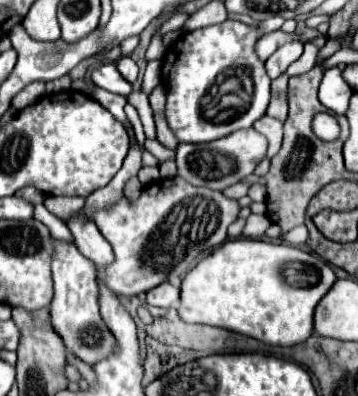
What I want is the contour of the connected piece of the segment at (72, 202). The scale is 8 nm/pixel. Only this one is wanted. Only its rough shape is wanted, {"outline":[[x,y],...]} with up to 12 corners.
{"outline":[[51,197],[43,205],[63,221],[77,213],[83,197]]}

